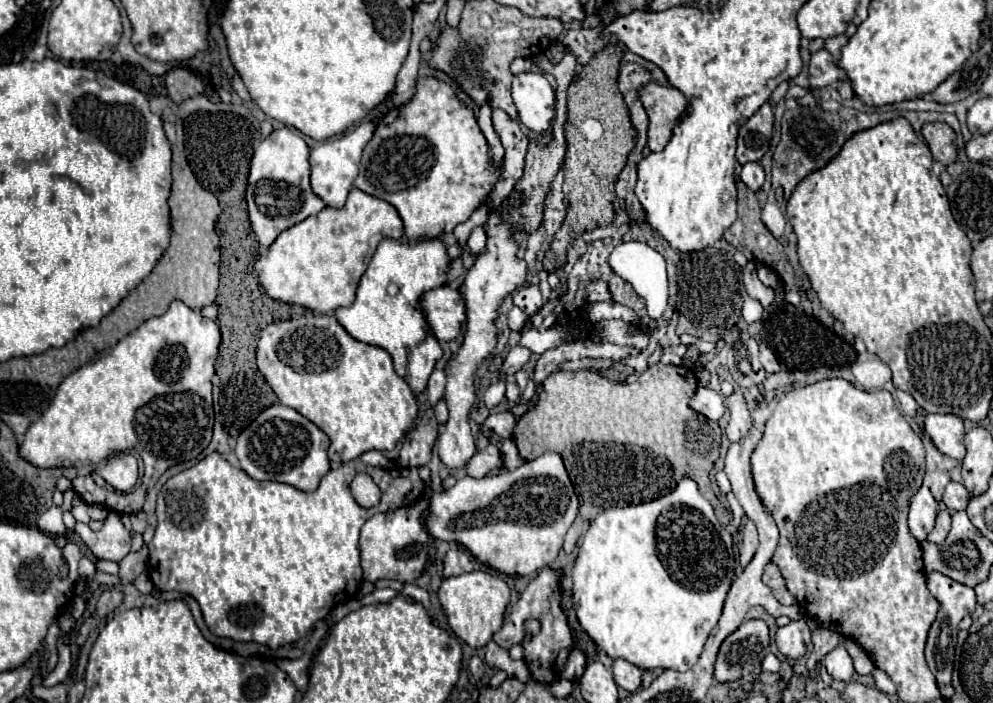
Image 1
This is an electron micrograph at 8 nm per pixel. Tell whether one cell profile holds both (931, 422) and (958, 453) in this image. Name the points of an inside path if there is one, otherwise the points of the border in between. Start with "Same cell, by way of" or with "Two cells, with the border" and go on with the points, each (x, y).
Same cell, by way of (950, 442)

